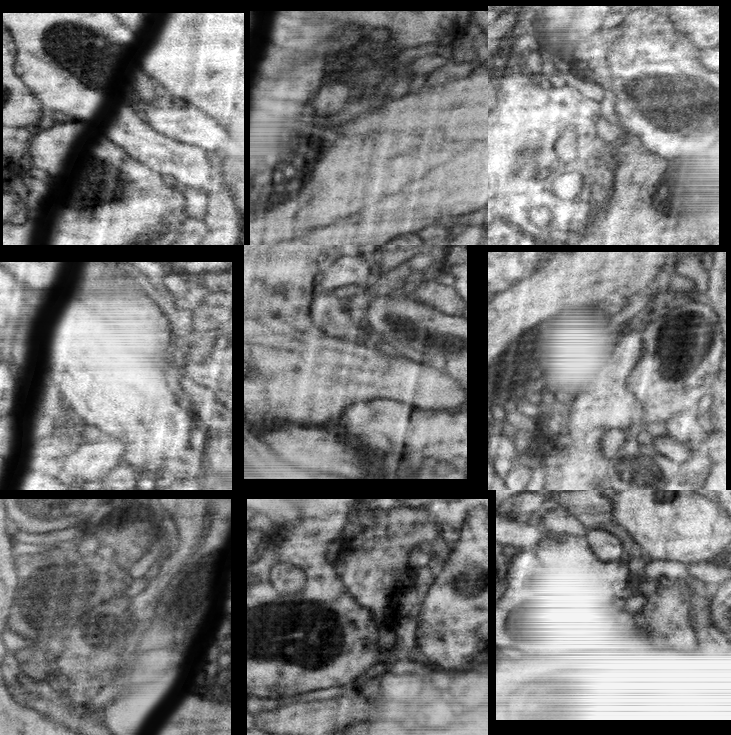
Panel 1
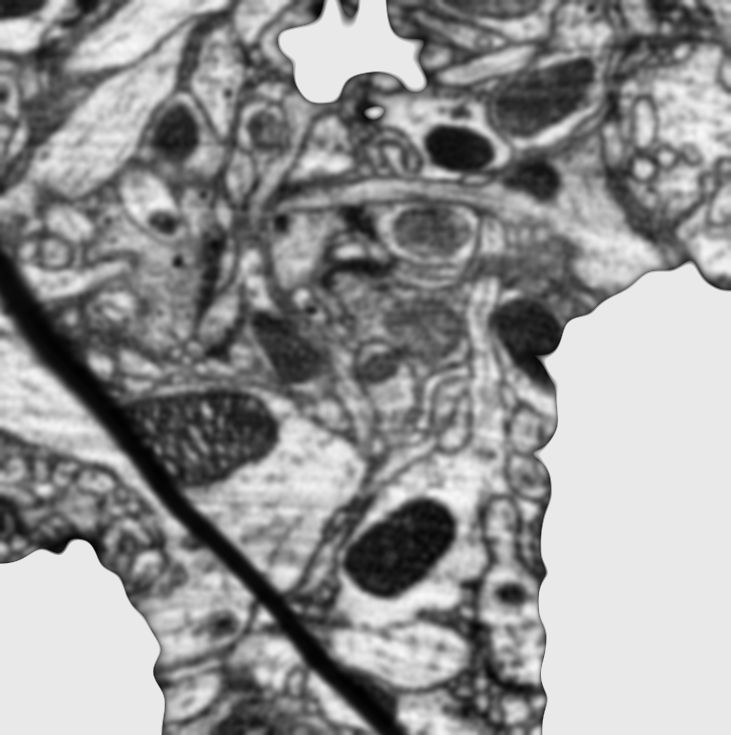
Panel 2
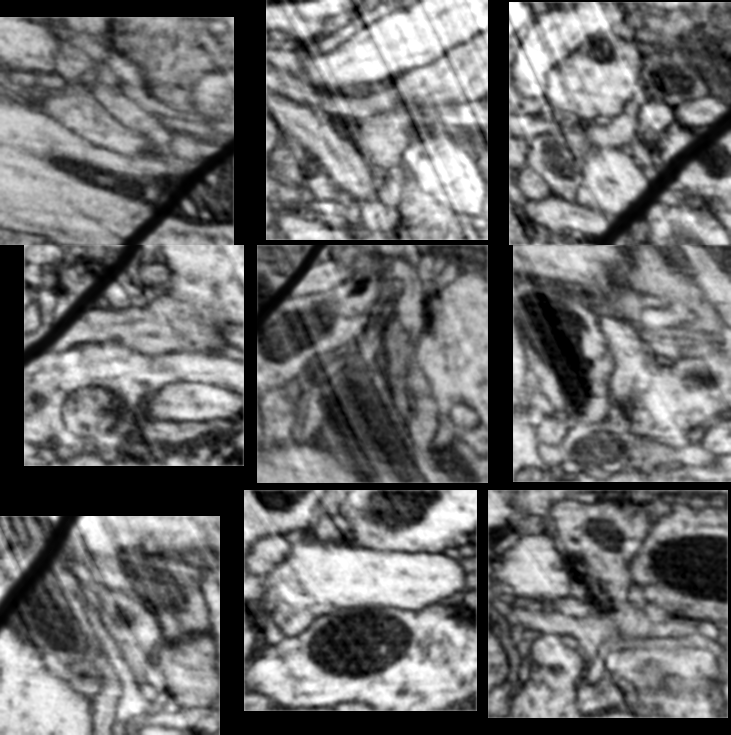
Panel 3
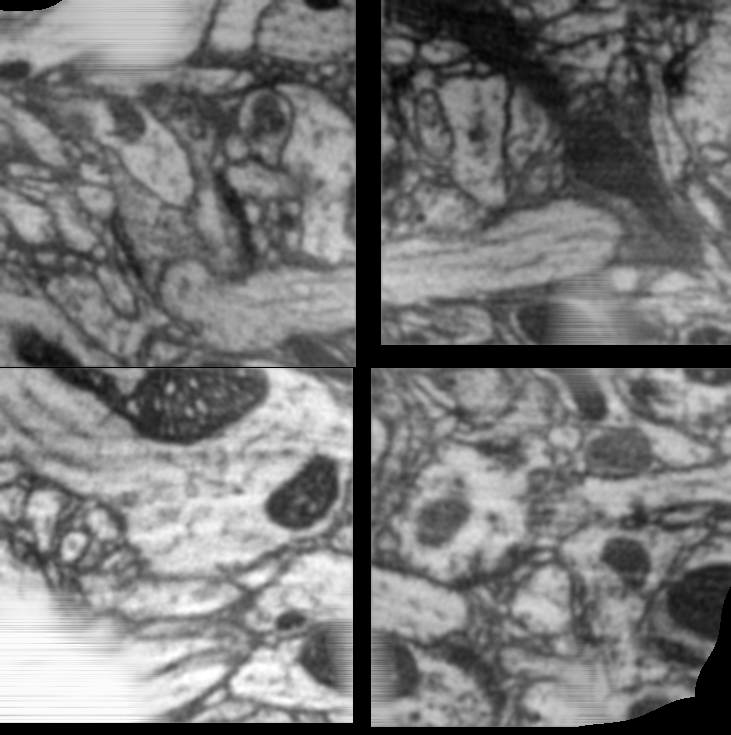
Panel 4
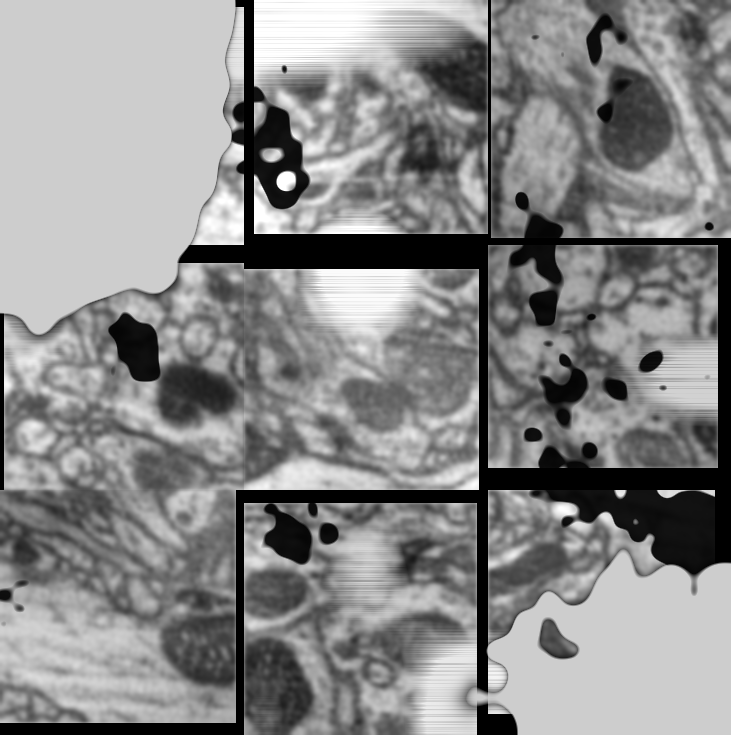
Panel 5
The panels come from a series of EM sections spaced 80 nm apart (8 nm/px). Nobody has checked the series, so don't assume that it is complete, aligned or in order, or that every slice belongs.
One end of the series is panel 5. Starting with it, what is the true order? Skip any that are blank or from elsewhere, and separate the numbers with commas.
5, 1, 2, 3, 4

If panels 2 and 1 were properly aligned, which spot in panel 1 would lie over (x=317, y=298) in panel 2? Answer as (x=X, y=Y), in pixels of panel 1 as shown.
(x=158, y=546)

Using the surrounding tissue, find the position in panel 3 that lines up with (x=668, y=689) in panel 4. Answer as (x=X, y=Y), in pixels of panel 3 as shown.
(x=676, y=643)

